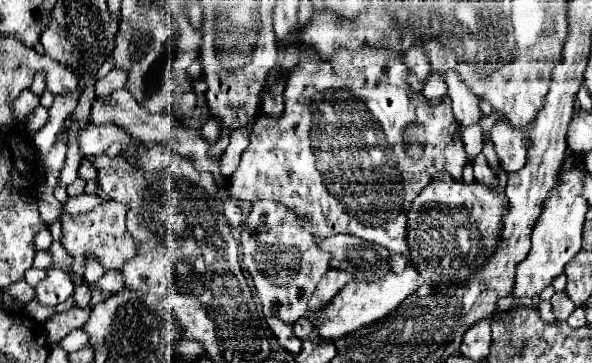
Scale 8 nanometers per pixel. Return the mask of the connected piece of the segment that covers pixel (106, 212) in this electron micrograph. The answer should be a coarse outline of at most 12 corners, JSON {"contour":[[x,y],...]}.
{"contour":[[123,204],[63,212],[61,244],[83,282],[93,254],[107,270],[135,254]]}

